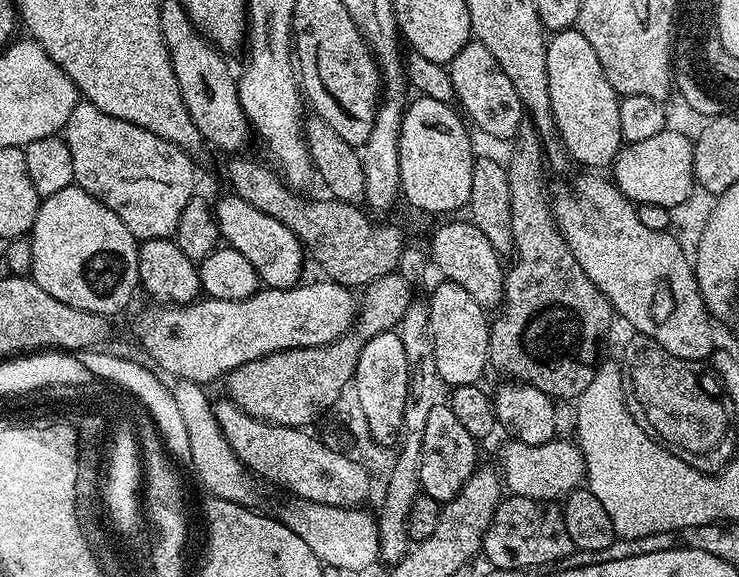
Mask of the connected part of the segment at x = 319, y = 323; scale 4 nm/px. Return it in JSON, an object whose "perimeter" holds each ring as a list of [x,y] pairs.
{"perimeter":[[[327,278],[319,279],[313,284],[301,282],[295,288],[264,286],[245,300],[197,298],[191,304],[151,306],[133,322],[132,332],[136,335],[137,342],[144,347],[145,354],[153,360],[151,363],[161,373],[169,372],[172,378],[193,380],[195,384],[208,386],[211,380],[216,380],[219,376],[220,379],[227,377],[238,366],[246,366],[246,362],[254,362],[263,356],[291,348],[322,346],[334,342],[339,336],[345,336],[356,322],[357,297],[353,289],[335,284]]]}

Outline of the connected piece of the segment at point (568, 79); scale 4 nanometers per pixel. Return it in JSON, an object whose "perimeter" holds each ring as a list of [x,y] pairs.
{"perimeter":[[[575,27],[555,33],[547,41],[547,46],[546,74],[550,86],[550,106],[556,123],[556,134],[560,138],[561,145],[571,159],[573,156],[578,163],[588,167],[585,169],[607,169],[615,161],[616,155],[620,153],[622,147],[620,127],[618,126],[618,106],[621,97],[614,90],[614,86],[610,86],[606,74],[602,70],[602,62],[598,62],[598,54],[594,54],[590,42],[586,42],[586,38],[582,38],[582,34]]]}

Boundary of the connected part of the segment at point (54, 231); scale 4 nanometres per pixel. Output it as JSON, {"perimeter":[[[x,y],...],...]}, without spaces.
{"perimeter":[[[73,186],[43,197],[30,239],[34,246],[31,279],[66,306],[111,317],[112,312],[122,311],[140,288],[140,244],[126,230],[122,218],[86,190]]]}

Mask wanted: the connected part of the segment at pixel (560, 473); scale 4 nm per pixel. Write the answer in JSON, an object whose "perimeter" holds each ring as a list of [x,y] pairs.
{"perimeter":[[[553,438],[545,444],[524,444],[518,439],[509,439],[509,444],[500,452],[498,463],[503,487],[514,496],[529,496],[549,502],[559,501],[581,487],[586,480],[586,469],[580,445],[571,439],[560,439]]]}

